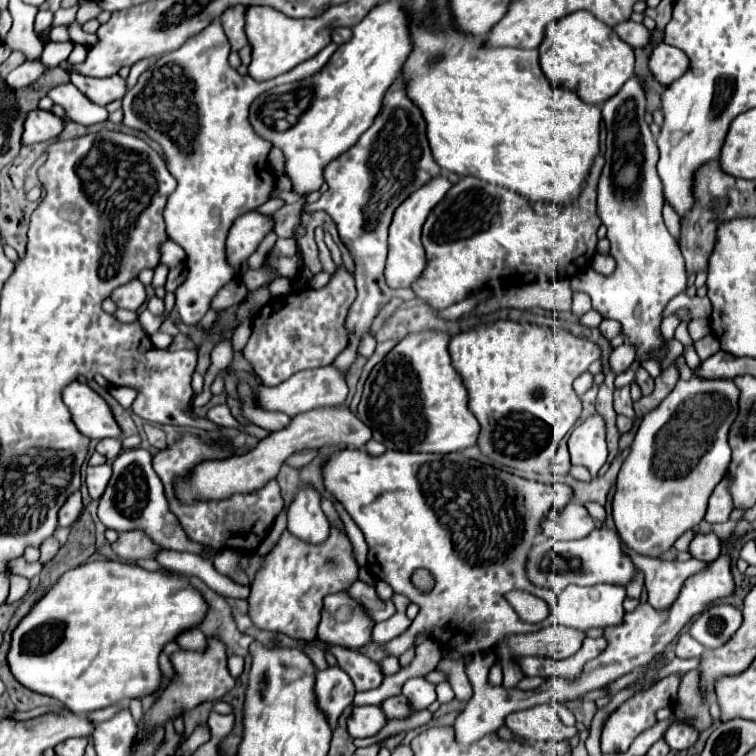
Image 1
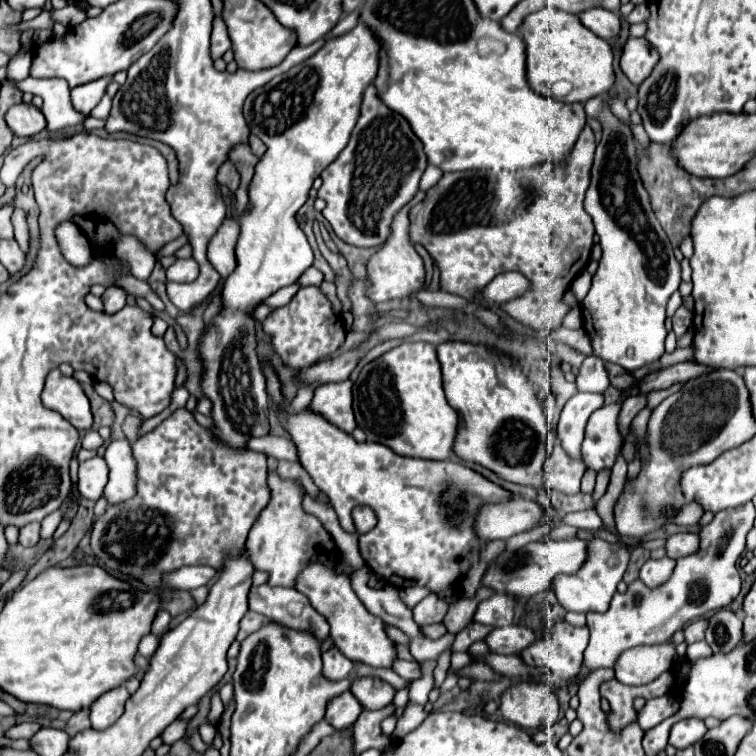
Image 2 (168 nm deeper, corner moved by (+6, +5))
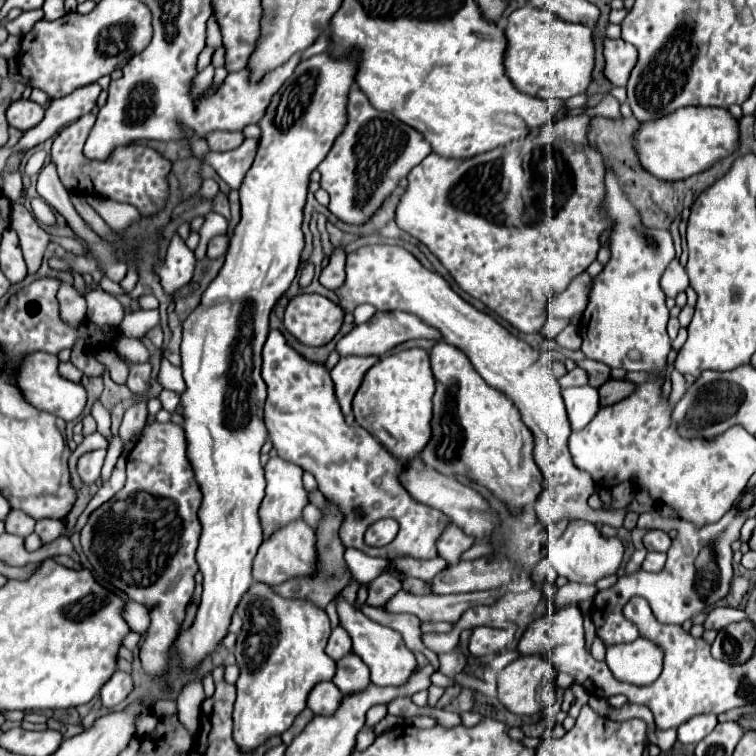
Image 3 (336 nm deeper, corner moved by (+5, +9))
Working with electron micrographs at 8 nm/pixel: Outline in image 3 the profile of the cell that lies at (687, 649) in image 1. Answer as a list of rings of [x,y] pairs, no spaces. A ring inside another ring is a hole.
[[[719,606],[715,610],[709,612],[707,620],[705,620],[705,628],[715,628],[715,630],[721,630],[733,622],[743,622],[743,620],[749,620],[747,614],[739,608],[731,608],[731,606]]]

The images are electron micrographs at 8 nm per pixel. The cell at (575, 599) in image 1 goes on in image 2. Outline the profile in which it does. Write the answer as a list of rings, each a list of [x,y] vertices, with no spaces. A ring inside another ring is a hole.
[[[590,538],[588,546],[588,564],[576,572],[576,576],[556,576],[552,582],[552,590],[556,592],[558,604],[566,612],[606,612],[610,606],[610,600],[616,592],[618,582],[622,580],[622,574],[628,566],[628,556],[630,556],[630,546],[620,546],[620,544],[608,544],[598,538]]]

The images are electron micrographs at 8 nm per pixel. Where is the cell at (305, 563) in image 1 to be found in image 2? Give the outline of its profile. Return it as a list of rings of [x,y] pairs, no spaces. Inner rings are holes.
[[[270,472],[268,478],[270,478],[268,482],[272,490],[272,500],[264,508],[262,516],[256,520],[246,540],[248,560],[254,564],[254,568],[268,572],[270,586],[282,586],[282,588],[294,588],[300,572],[310,562],[318,562],[318,560],[332,572],[346,574],[334,538],[328,534],[324,524],[314,514],[306,514],[302,510],[302,488],[294,480],[280,480],[276,472]],[[322,546],[328,546],[328,558],[322,556],[324,554]]]

